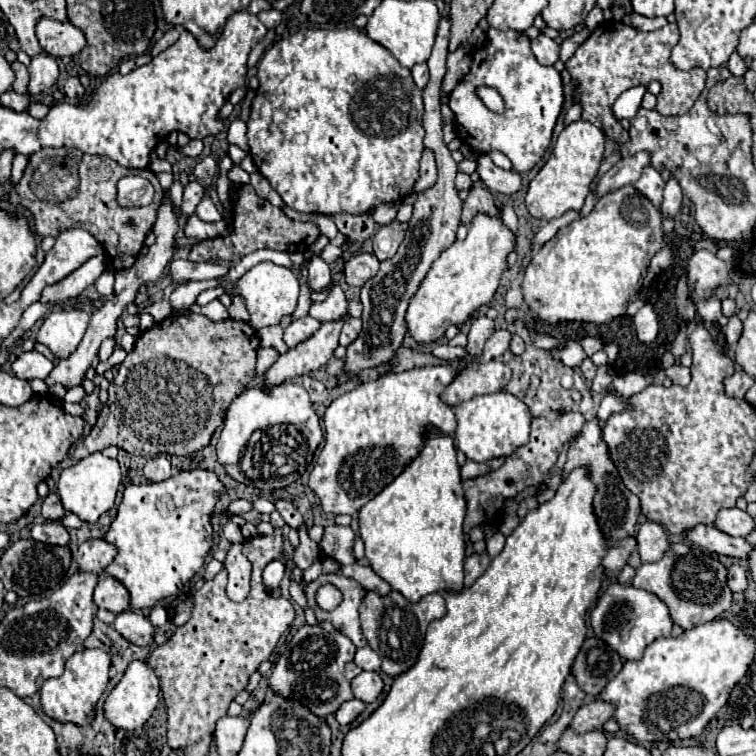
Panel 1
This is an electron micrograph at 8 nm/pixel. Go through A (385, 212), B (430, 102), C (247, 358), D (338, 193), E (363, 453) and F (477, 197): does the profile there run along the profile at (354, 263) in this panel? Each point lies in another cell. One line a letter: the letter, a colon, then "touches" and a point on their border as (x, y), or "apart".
A: apart
B: touches (372, 275)
C: apart
D: apart
E: apart
F: apart

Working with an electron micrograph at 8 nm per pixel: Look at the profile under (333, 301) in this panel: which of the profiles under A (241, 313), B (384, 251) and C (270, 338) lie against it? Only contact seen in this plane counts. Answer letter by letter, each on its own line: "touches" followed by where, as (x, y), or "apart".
A: apart
B: apart
C: apart

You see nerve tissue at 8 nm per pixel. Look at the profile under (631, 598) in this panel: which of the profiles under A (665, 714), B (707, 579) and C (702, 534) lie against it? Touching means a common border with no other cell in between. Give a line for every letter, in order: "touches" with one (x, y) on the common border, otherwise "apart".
A: touches (646, 647)
B: touches (657, 597)
C: apart

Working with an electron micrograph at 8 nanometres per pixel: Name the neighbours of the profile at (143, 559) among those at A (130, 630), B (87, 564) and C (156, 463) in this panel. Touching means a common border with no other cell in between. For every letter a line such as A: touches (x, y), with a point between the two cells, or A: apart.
A: touches (136, 610)
B: touches (115, 554)
C: touches (161, 481)

